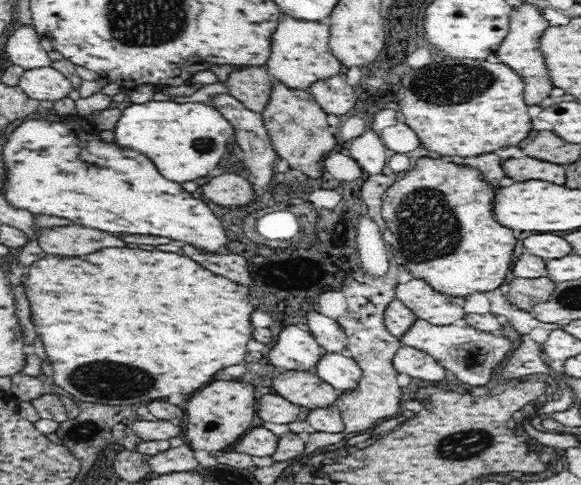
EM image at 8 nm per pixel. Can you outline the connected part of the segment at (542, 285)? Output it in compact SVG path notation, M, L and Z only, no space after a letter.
M547 276L518 278L509 283L507 299L518 309L530 311L538 303L546 302L554 292L555 282Z

